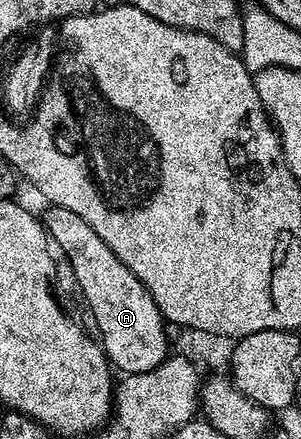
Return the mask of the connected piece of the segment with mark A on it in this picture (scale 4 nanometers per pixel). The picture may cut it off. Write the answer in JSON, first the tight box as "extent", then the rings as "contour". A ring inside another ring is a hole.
{"extent":[42,205,170,375],"contour":[[[48,205],[45,210],[42,213],[44,227],[58,249],[60,244],[61,251],[68,256],[72,277],[96,320],[95,332],[109,362],[124,375],[154,371],[154,367],[170,355],[170,349],[169,330],[150,291],[146,291],[138,275],[134,275],[134,271],[130,271],[130,267],[126,267],[126,263],[122,263],[122,259],[118,259],[118,255],[114,255],[102,239],[98,239],[97,233],[84,222],[82,215],[74,215],[74,211],[66,211],[66,207],[57,205]]]}

